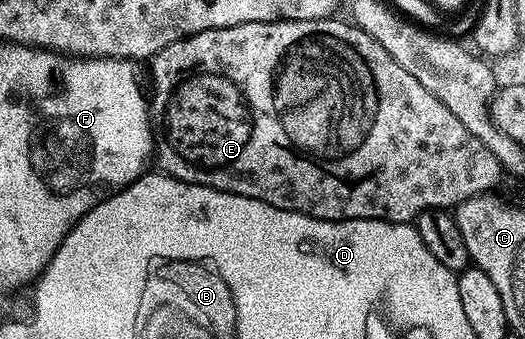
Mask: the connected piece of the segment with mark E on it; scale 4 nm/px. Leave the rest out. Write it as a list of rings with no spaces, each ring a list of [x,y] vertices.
[[[338,16],[320,20],[300,20],[299,22],[249,22],[228,28],[205,30],[184,38],[180,42],[168,44],[155,54],[150,66],[150,90],[148,86],[148,105],[150,107],[150,128],[156,147],[157,169],[167,174],[175,182],[196,184],[199,188],[207,186],[240,196],[255,198],[272,204],[281,210],[294,210],[325,222],[347,222],[353,218],[375,218],[381,222],[413,223],[423,210],[456,208],[464,200],[475,198],[478,194],[489,194],[495,189],[504,171],[500,160],[416,80],[416,76],[404,72],[384,48],[368,32],[349,21],[341,22]]]

